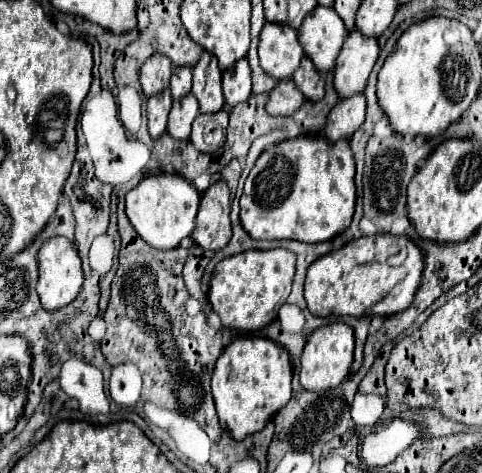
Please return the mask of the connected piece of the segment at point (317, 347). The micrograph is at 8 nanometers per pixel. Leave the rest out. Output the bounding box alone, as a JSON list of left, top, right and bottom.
[301,323,353,391]

